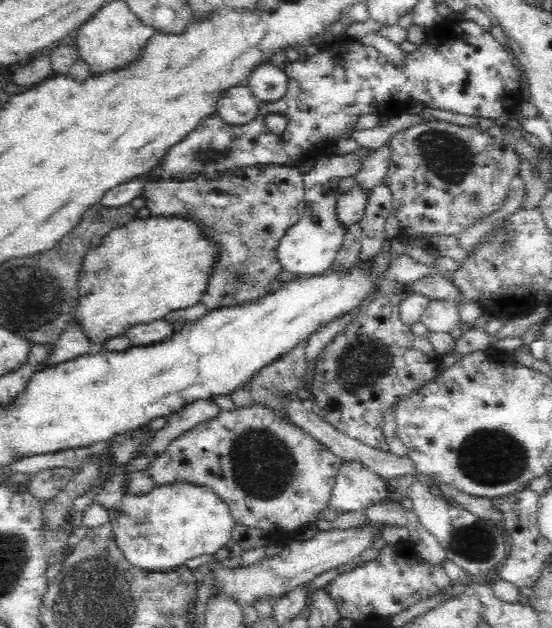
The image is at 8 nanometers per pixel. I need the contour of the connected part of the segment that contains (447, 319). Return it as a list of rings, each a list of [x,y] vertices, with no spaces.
[[[443,299],[431,300],[419,319],[430,334],[450,334],[452,329],[459,327],[459,306]]]

